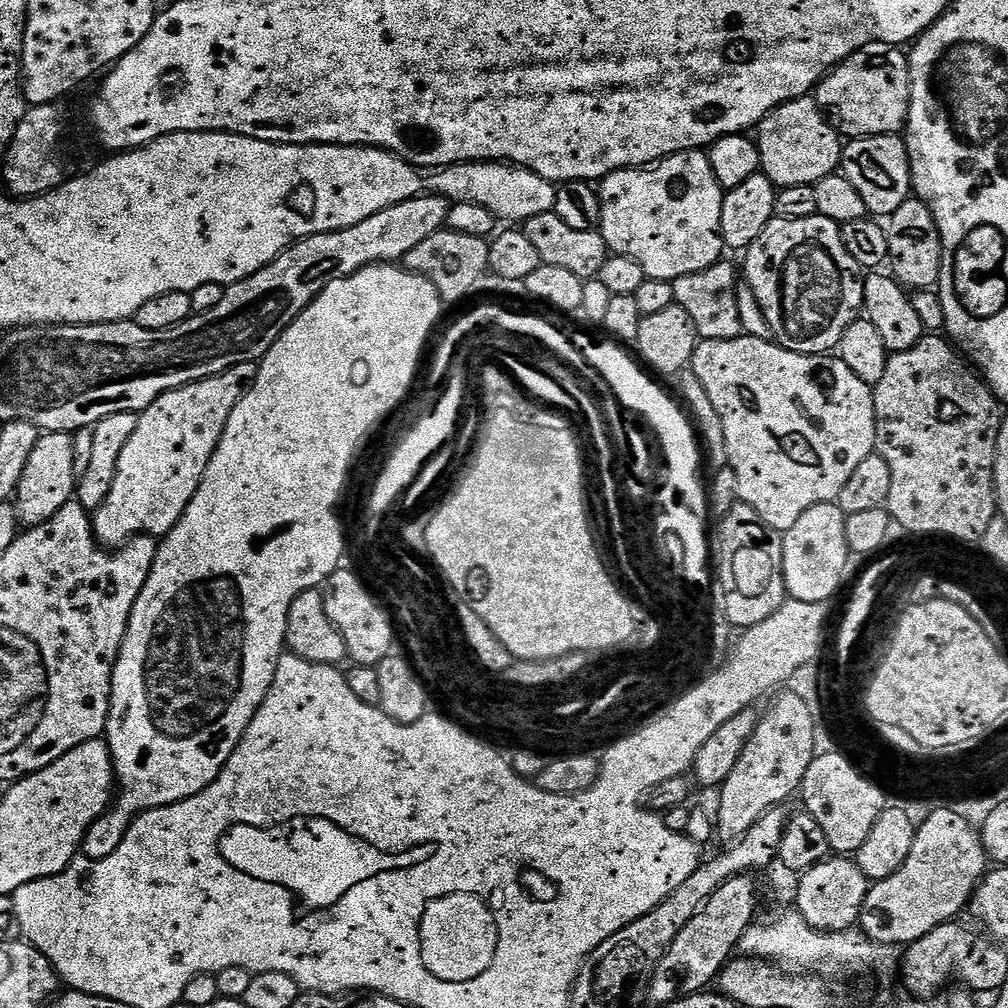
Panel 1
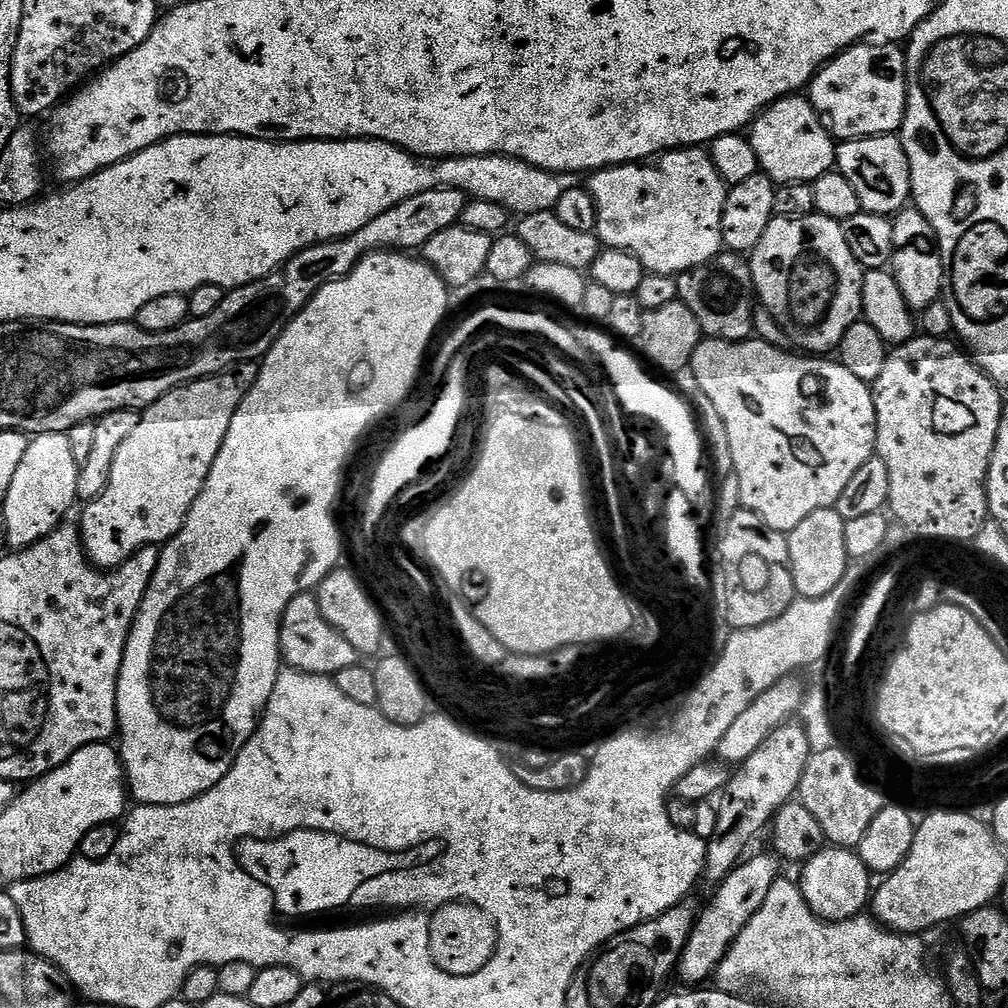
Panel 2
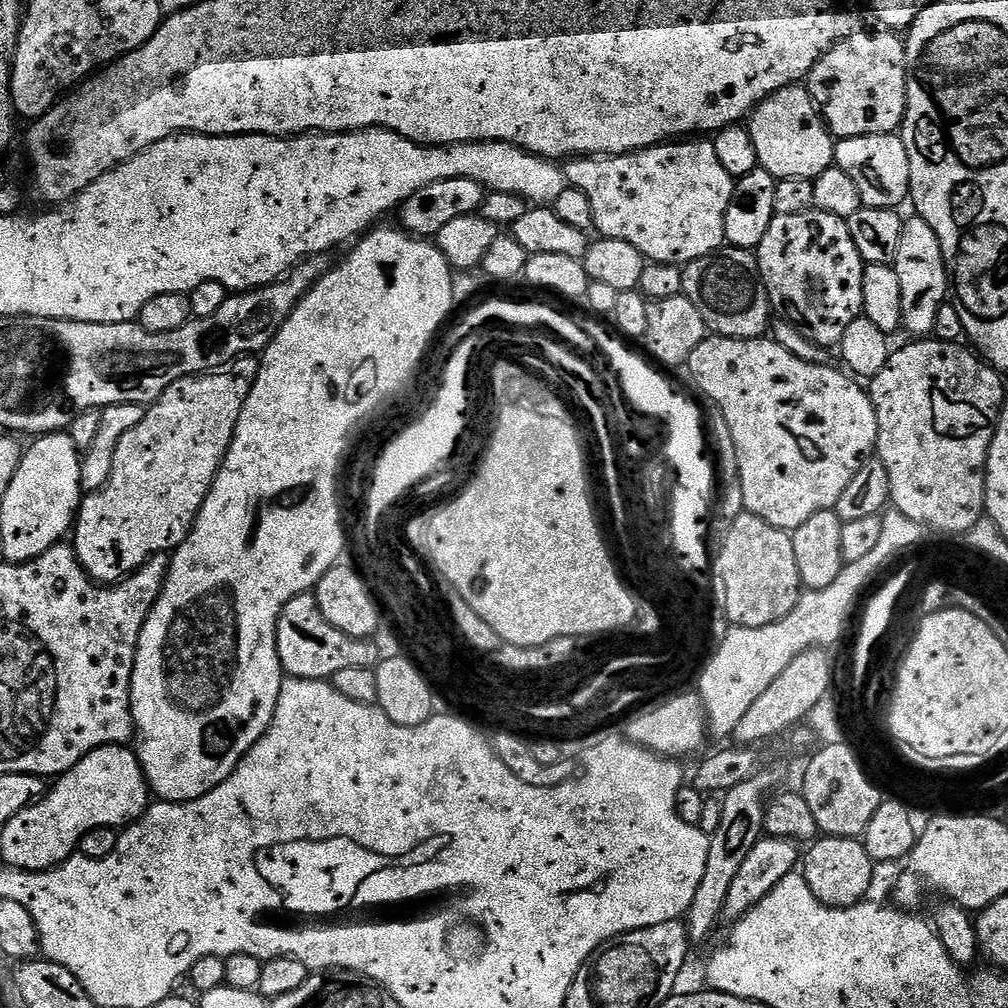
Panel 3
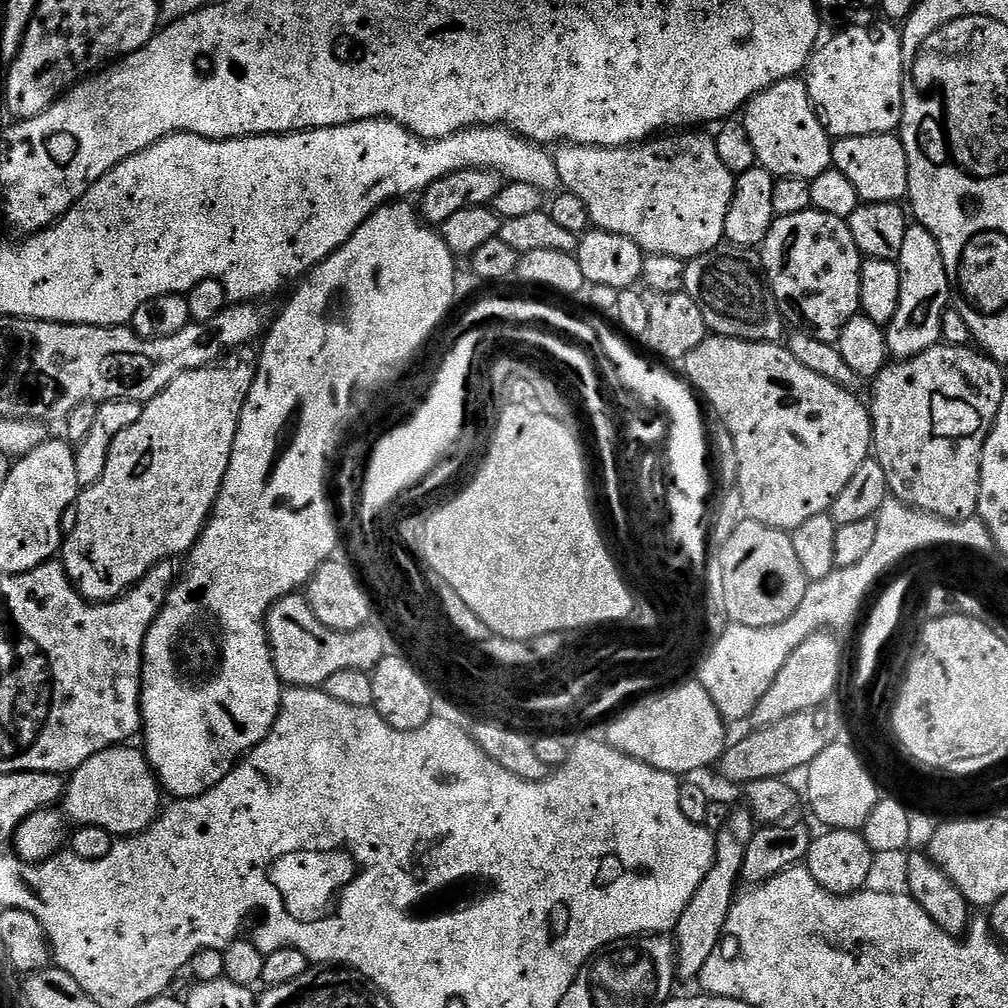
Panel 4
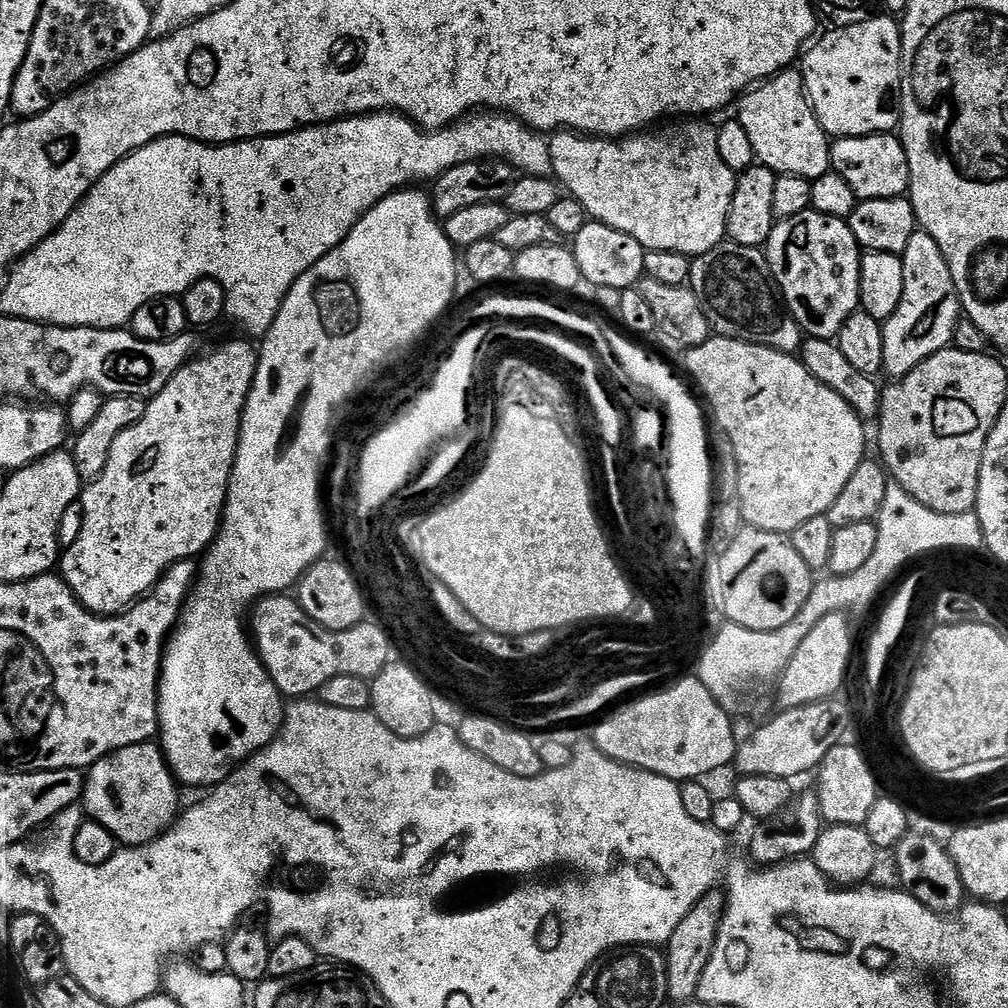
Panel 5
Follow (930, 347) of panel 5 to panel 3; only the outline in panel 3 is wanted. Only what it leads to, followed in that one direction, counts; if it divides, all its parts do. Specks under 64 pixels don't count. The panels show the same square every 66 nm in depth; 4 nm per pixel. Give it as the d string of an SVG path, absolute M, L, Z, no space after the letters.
M912 214L904 220L904 229L898 238L898 250L896 251L896 259L894 267L898 276L898 286L902 286L902 318L900 319L903 331L909 332L909 337L924 338L933 331L935 323L940 313L940 307L944 304L944 295L949 295L950 281L948 278L948 269L944 266L944 255L942 254L942 246L938 242L938 238L934 234L934 230L930 230L930 226L922 217Z

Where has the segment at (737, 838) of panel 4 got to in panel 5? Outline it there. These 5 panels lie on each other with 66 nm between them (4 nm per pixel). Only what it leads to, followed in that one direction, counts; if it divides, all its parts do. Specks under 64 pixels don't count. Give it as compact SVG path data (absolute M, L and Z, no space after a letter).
M710 890L696 903L694 910L690 910L690 914L686 914L686 918L682 918L682 922L678 922L678 930L674 930L674 934L669 938L664 957L669 1001L684 1004L687 1000L695 1001L697 999L702 974L712 957L712 951L716 945L716 935L720 929L720 919L724 916L725 911L725 893L720 890Z

